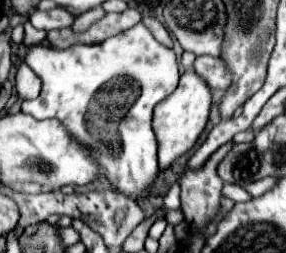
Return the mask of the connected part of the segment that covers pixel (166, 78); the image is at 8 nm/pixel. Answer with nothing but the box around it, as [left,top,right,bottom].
[21,23,179,199]

